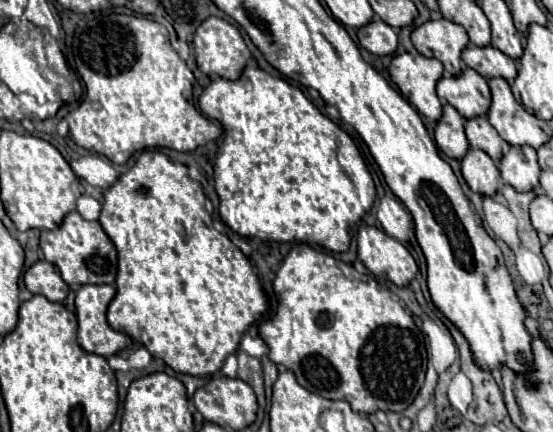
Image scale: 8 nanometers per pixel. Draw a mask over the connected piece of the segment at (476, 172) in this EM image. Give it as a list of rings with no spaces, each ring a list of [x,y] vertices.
[[[469,148],[461,160],[461,174],[473,192],[491,196],[499,190],[499,170],[493,160],[479,148]]]

